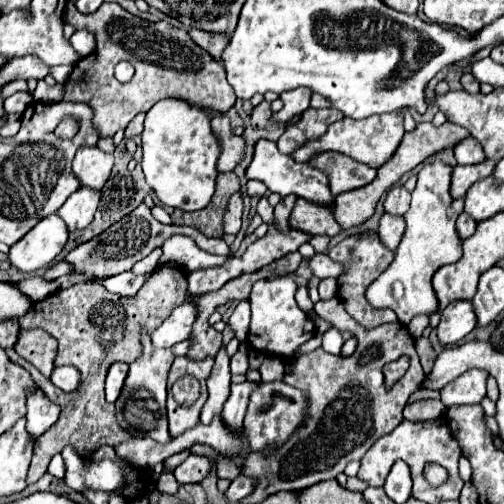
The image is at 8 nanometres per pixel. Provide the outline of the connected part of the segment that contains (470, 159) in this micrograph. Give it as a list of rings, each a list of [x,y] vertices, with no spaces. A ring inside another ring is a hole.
[[[474,137],[460,141],[460,145],[454,147],[454,155],[456,155],[456,161],[460,165],[476,165],[480,161],[486,161],[482,145]]]

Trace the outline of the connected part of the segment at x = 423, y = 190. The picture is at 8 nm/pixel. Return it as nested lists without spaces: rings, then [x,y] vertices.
[[[442,161],[424,165],[418,173],[418,185],[412,191],[412,203],[404,215],[406,231],[394,253],[394,261],[388,269],[368,287],[366,299],[374,309],[396,311],[400,323],[408,325],[416,315],[432,315],[438,311],[438,297],[432,289],[432,275],[438,267],[462,257],[462,241],[456,233],[456,217],[464,211],[464,201],[452,201],[450,197],[452,167]]]

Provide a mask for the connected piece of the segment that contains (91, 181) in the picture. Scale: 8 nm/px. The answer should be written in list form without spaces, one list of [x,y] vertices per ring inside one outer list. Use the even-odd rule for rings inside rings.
[[[80,147],[72,161],[72,171],[82,187],[92,191],[102,191],[110,177],[114,157],[102,153],[98,147]]]

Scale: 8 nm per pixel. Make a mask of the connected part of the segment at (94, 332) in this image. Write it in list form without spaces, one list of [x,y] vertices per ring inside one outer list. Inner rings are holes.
[[[160,267],[132,297],[110,293],[100,283],[76,283],[68,289],[56,291],[44,301],[38,301],[32,311],[20,319],[22,329],[44,329],[58,341],[56,365],[72,365],[80,371],[80,385],[76,391],[60,391],[48,397],[50,401],[60,405],[60,419],[36,439],[32,463],[26,477],[28,485],[36,483],[46,473],[52,455],[60,453],[64,445],[74,445],[78,453],[82,453],[98,445],[118,447],[120,443],[130,439],[128,433],[122,435],[122,429],[116,421],[116,405],[106,403],[104,397],[104,379],[108,367],[116,361],[136,361],[142,355],[142,333],[152,335],[152,331],[162,325],[172,309],[182,305],[186,297],[186,271],[182,267]]]

